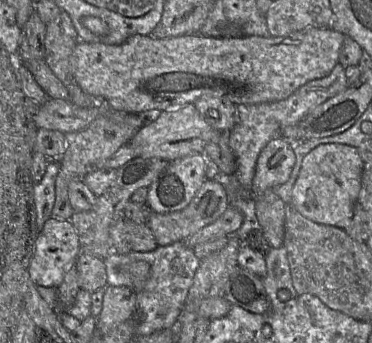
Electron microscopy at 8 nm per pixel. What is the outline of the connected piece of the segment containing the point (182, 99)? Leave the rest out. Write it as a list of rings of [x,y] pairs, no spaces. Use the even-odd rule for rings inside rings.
[[[330,27],[306,28],[281,37],[209,37],[187,34],[164,39],[135,34],[119,45],[79,41],[71,56],[74,83],[112,109],[127,113],[168,110],[195,103],[201,96],[226,97],[234,104],[259,104],[289,97],[310,80],[330,74],[339,62],[345,35]]]

